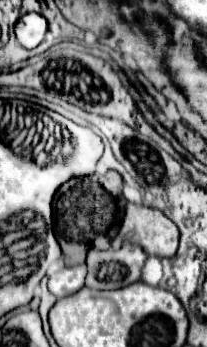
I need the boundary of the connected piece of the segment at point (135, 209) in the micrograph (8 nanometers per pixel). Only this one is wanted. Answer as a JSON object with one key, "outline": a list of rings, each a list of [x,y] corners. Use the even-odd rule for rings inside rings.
{"outline":[[[128,203],[120,233],[112,241],[112,247],[118,249],[124,243],[140,245],[154,257],[174,257],[178,249],[178,227],[158,209]]]}

